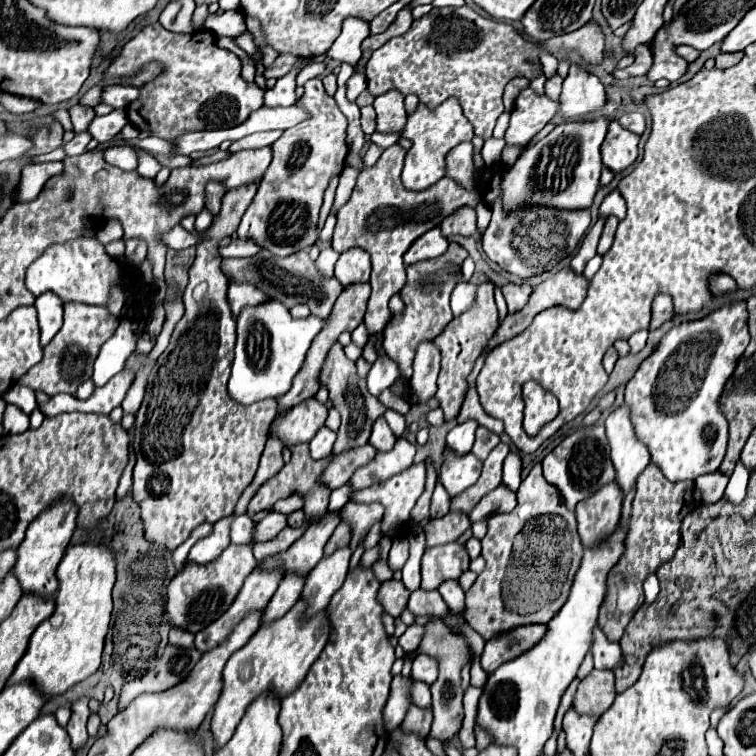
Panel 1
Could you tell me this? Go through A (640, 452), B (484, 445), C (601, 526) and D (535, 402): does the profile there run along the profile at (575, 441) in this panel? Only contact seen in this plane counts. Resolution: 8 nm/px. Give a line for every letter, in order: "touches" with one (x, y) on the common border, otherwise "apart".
A: touches (609, 452)
B: apart
C: touches (594, 492)
D: apart

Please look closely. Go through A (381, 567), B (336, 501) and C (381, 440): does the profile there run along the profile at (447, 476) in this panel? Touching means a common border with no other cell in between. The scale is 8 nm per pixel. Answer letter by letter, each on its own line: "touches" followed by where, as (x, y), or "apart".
A: apart
B: apart
C: apart

